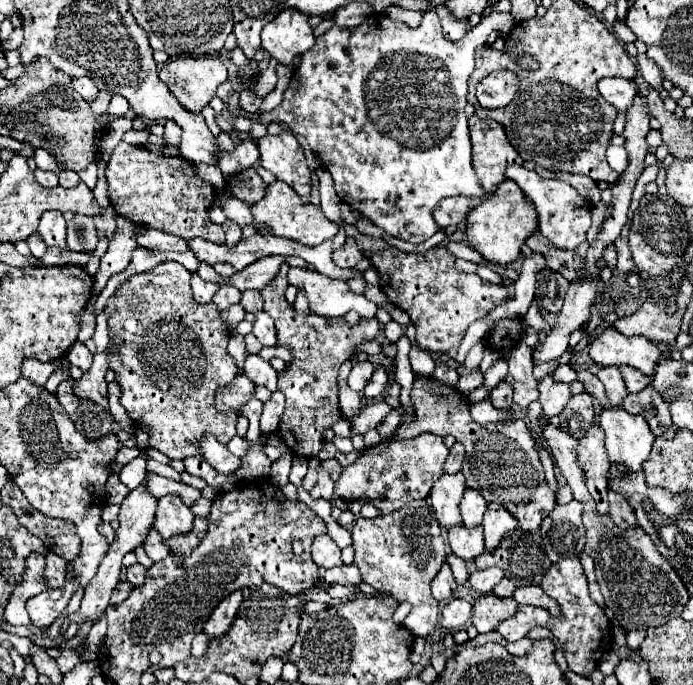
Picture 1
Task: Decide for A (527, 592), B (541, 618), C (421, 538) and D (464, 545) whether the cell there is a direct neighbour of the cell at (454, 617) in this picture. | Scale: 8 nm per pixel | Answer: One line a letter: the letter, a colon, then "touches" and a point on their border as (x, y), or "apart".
A: apart
B: apart
C: touches (439, 614)
D: apart

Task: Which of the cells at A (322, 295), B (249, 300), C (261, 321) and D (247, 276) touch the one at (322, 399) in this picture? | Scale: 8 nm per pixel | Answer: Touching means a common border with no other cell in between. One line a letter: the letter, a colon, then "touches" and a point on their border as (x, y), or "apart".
A: touches (325, 317)
B: touches (262, 299)
C: touches (273, 324)
D: touches (272, 279)

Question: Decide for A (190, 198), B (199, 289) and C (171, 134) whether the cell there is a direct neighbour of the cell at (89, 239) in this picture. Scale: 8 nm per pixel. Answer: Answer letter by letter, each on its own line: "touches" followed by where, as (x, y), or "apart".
A: apart
B: apart
C: apart

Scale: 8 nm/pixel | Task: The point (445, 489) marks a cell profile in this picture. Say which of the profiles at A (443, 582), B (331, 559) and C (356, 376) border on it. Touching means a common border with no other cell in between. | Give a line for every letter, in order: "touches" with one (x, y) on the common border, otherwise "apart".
A: apart
B: apart
C: apart

